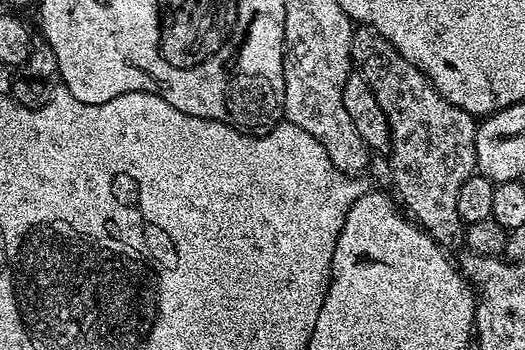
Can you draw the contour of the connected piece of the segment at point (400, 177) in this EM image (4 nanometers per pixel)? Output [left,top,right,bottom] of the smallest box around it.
[353,26,478,240]

